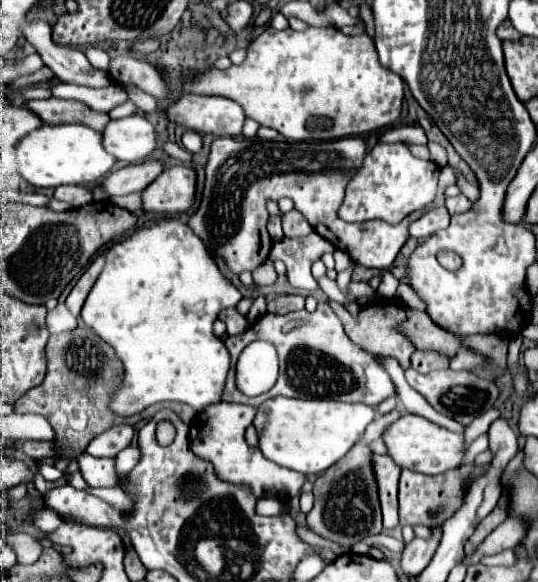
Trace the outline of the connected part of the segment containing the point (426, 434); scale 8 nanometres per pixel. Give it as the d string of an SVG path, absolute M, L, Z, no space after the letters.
M405 414L401 416L397 422L393 422L387 432L383 434L383 440L389 448L389 456L407 470L413 472L421 472L421 474L441 474L447 470L457 468L467 452L465 446L465 436L459 432L451 432L445 430L433 422L429 422L427 418L415 416L415 414Z

